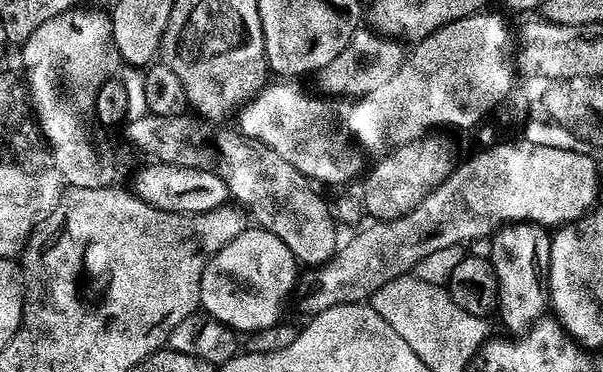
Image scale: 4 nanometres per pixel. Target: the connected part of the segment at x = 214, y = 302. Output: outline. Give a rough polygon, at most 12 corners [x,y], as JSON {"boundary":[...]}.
{"boundary":[[244,230],[200,272],[198,304],[233,333],[271,328],[278,271]]}

